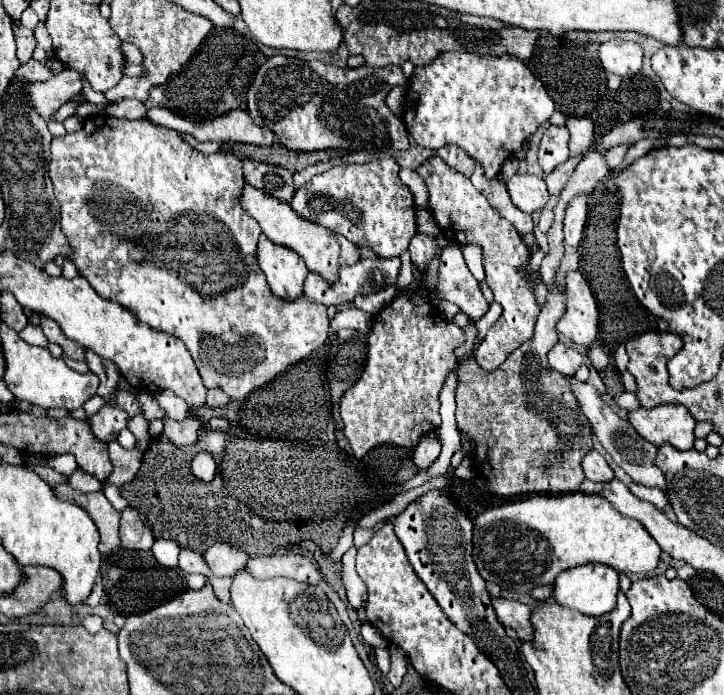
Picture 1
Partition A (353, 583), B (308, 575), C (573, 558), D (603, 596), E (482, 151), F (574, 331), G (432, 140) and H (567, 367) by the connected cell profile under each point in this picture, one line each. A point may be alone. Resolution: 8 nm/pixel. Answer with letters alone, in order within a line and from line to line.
A
B
C
D
E G
F
H

